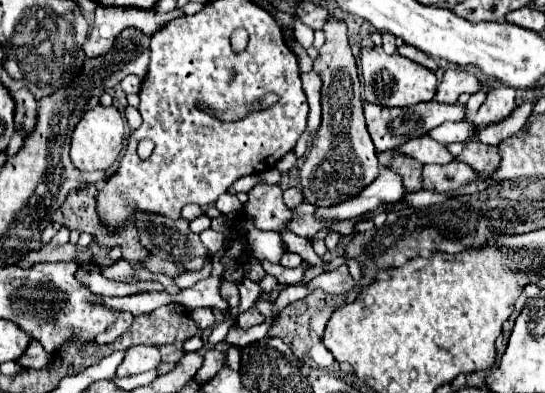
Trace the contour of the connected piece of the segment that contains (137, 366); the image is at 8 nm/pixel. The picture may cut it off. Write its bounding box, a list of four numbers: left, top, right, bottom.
[116,345,160,377]

